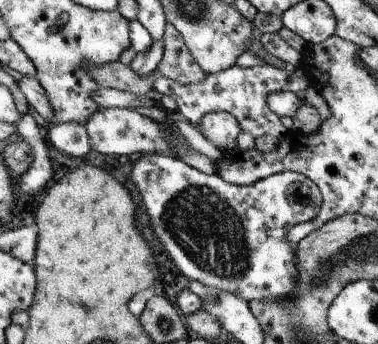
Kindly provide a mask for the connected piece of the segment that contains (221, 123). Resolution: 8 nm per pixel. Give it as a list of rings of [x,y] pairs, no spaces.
[[[212,112],[203,117],[203,124],[198,131],[218,149],[231,150],[236,147],[236,137],[242,131],[241,123],[234,114]]]

